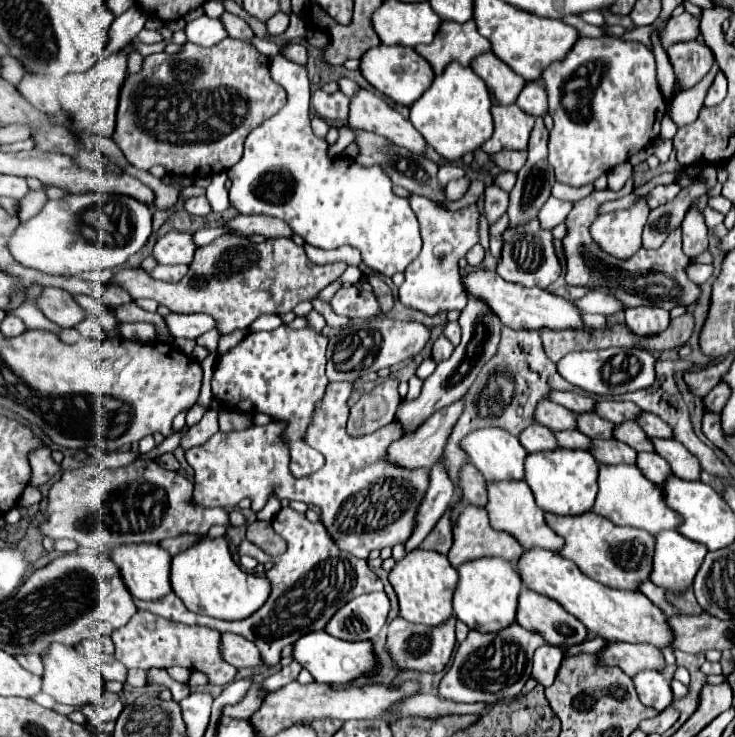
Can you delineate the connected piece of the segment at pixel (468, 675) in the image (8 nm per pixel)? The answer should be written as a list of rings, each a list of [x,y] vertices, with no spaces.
[[[518,623],[498,633],[470,631],[458,645],[452,665],[438,685],[438,695],[456,703],[496,703],[502,699],[512,699],[528,681],[532,671],[532,655],[542,643],[544,639],[538,633],[532,633]]]

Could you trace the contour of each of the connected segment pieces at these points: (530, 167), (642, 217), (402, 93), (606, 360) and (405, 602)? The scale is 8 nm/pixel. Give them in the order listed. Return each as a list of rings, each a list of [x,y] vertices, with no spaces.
[[[536,117],[536,125],[532,129],[530,145],[528,145],[528,159],[526,159],[524,167],[520,169],[520,173],[518,173],[518,181],[516,181],[514,189],[510,191],[510,205],[508,205],[510,223],[508,223],[508,227],[516,227],[516,225],[522,225],[522,223],[538,217],[542,205],[550,197],[550,189],[556,183],[556,179],[554,179],[554,173],[552,173],[552,167],[546,161],[546,157],[548,157],[546,143],[548,143],[548,131],[544,129],[542,117]]]
[[[640,197],[630,209],[600,215],[592,223],[590,233],[606,253],[630,257],[642,247],[642,231],[649,213],[644,197]]]
[[[378,45],[374,49],[370,49],[368,53],[364,53],[364,57],[360,59],[360,71],[362,75],[370,81],[372,87],[376,87],[380,93],[384,93],[386,97],[390,97],[394,103],[398,105],[412,105],[416,99],[422,97],[422,93],[432,85],[434,81],[434,73],[432,67],[428,65],[428,61],[424,61],[424,57],[420,57],[412,47],[404,49],[404,47],[386,47],[386,45]]]
[[[598,349],[598,351],[574,351],[558,361],[558,373],[572,385],[602,397],[616,397],[632,393],[636,389],[646,389],[656,379],[654,371],[656,359],[642,349]]]
[[[426,549],[408,551],[402,561],[394,565],[388,573],[388,579],[400,601],[400,615],[406,621],[420,625],[440,625],[448,617],[452,617],[452,595],[458,585],[458,571],[450,565],[448,557],[442,553],[432,553]]]

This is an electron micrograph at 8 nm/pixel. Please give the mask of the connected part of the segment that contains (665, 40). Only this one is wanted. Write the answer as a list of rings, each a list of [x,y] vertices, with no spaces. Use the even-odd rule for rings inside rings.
[[[684,11],[678,17],[672,17],[664,29],[664,33],[660,33],[662,45],[664,49],[668,49],[672,43],[678,41],[692,41],[696,39],[700,33],[700,19],[690,15],[688,11]]]

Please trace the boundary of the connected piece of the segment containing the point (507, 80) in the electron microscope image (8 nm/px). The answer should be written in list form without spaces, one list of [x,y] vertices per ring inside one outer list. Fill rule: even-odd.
[[[484,53],[472,61],[472,69],[484,79],[494,105],[512,105],[522,93],[526,81],[516,75],[504,61],[500,61],[494,53]]]

